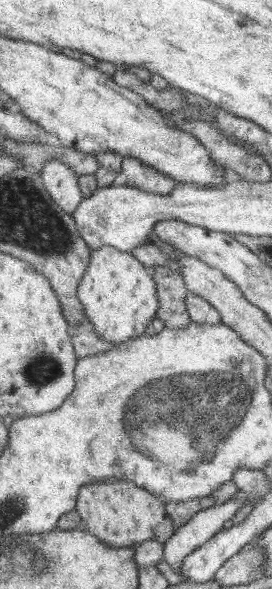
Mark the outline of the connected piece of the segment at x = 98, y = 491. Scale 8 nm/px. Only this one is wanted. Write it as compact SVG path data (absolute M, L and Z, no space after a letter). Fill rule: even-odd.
M132 481L88 483L82 487L80 495L82 497L78 499L77 510L83 521L90 517L98 527L93 534L112 547L132 548L148 540L158 540L166 544L177 531L173 517L166 509L167 503L141 486L134 485Z

